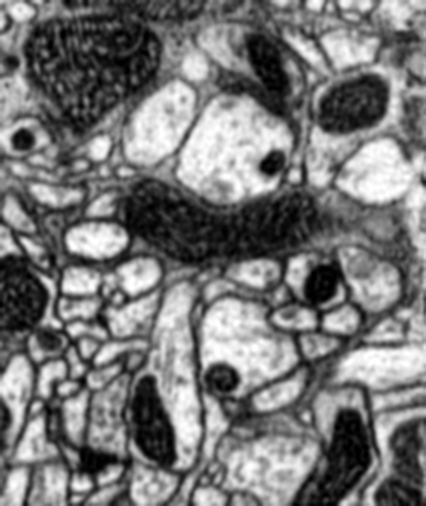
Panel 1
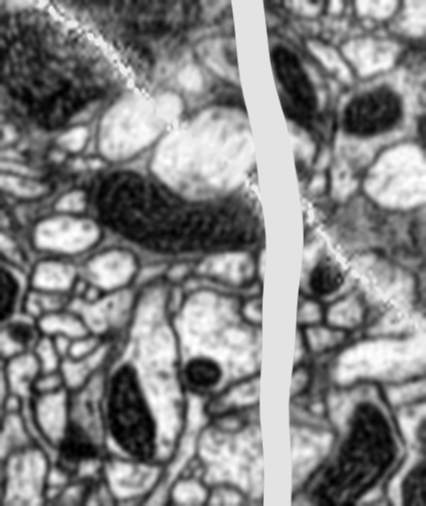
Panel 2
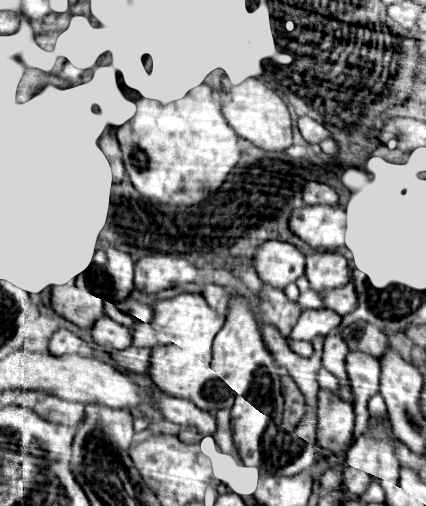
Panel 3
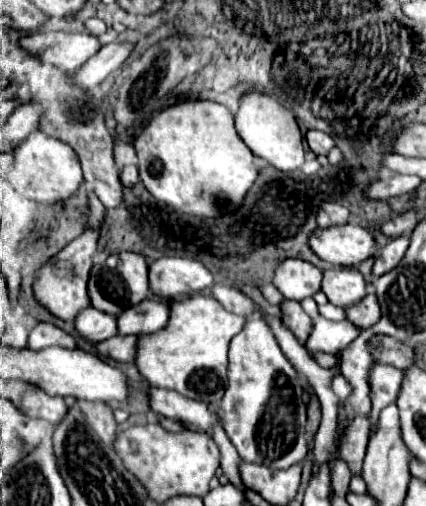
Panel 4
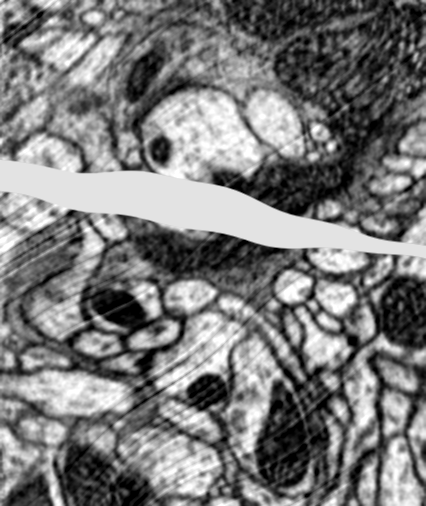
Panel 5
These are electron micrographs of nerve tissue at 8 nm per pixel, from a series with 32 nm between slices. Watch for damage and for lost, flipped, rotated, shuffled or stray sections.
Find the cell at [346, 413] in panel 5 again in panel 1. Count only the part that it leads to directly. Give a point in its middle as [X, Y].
[68, 388]

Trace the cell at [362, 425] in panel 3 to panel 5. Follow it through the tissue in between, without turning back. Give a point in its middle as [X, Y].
[395, 409]

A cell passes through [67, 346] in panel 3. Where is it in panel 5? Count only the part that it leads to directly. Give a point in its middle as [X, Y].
[35, 357]

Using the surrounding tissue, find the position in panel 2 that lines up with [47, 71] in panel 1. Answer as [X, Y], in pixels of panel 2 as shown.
[17, 64]

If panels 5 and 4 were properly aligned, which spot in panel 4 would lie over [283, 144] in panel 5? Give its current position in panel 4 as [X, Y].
[279, 156]

